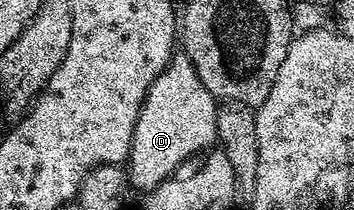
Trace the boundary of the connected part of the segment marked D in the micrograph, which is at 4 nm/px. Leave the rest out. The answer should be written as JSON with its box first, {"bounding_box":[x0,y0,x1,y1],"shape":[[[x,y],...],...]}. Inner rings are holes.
{"bounding_box":[126,55,217,191],"shape":[[[183,55],[173,56],[167,67],[154,79],[140,108],[126,162],[131,188],[139,191],[156,189],[179,170],[176,168],[183,161],[190,160],[195,153],[203,154],[211,150],[217,144],[217,108],[216,98],[206,91],[206,87],[202,87],[202,79],[198,79],[194,63]]]}

